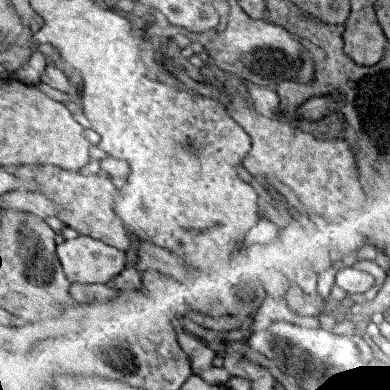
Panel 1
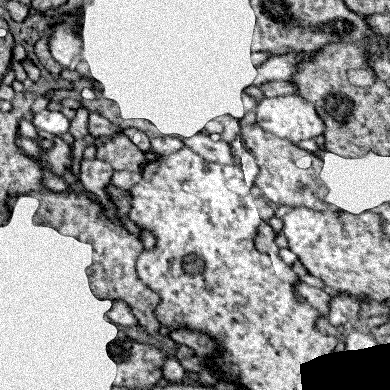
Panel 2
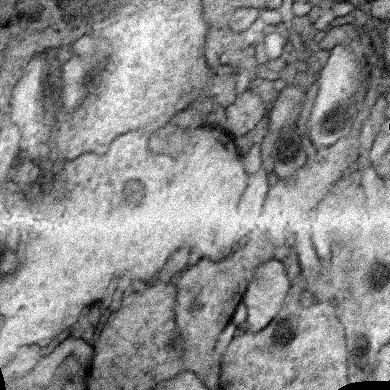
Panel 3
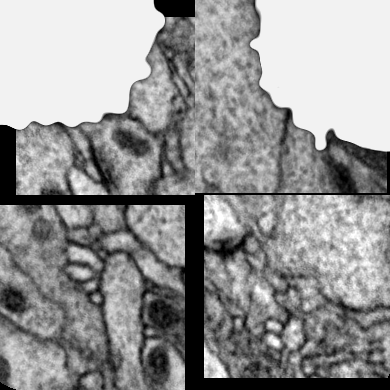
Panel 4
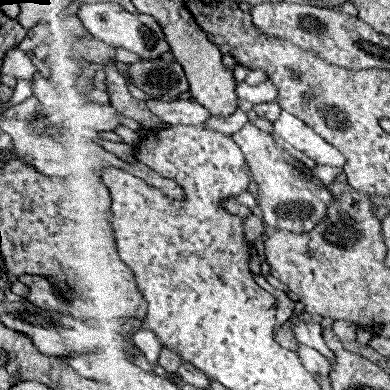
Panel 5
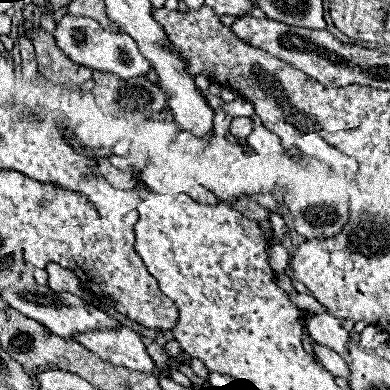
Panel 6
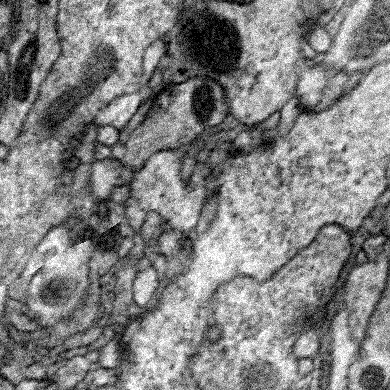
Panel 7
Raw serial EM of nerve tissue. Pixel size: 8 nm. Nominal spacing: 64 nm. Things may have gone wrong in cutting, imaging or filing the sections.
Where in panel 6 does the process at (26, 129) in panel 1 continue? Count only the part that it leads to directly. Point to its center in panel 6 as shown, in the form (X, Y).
(378, 286)

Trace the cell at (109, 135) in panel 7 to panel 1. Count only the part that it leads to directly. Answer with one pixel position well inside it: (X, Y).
(101, 292)

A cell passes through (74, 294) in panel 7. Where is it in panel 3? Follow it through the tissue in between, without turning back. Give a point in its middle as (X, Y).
(341, 87)

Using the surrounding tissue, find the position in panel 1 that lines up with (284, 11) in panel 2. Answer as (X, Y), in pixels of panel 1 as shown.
(112, 357)

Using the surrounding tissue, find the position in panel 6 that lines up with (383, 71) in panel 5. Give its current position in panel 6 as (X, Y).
(359, 86)

